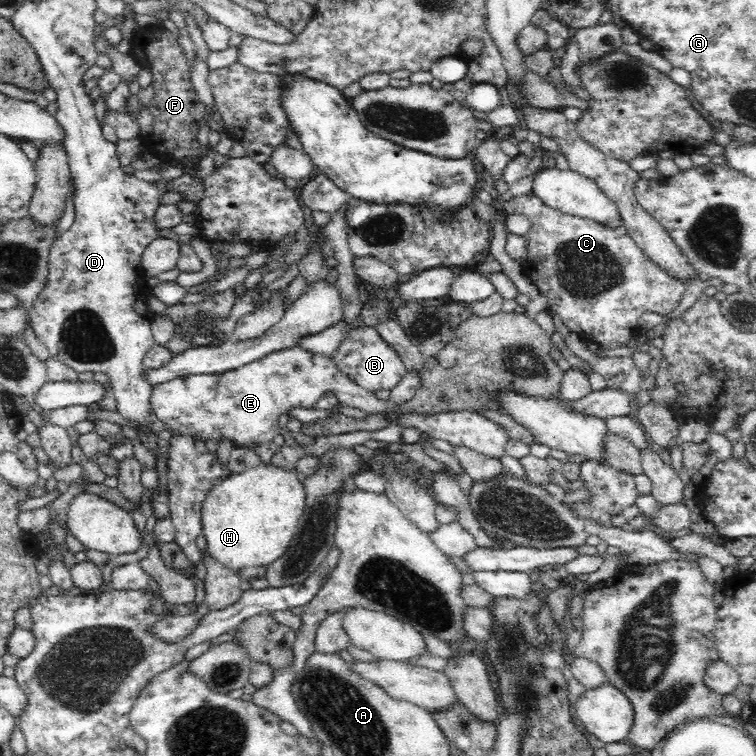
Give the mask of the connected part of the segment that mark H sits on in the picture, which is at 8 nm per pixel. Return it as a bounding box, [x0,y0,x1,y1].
[201,463,305,573]

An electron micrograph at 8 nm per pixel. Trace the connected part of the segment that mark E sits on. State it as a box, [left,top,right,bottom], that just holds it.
[150,346,395,449]

